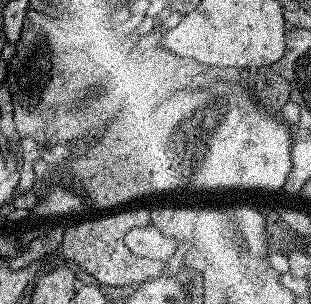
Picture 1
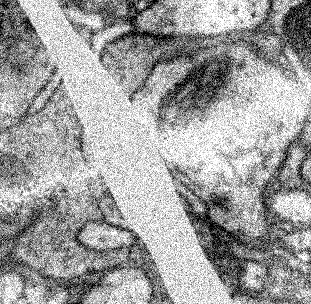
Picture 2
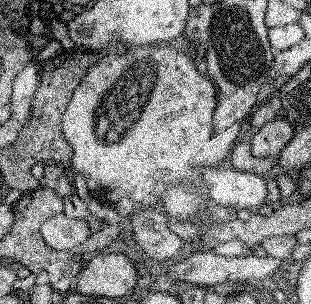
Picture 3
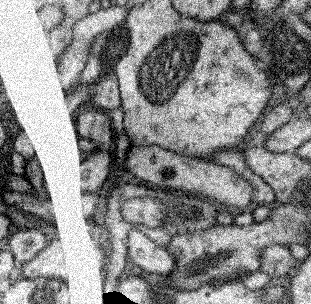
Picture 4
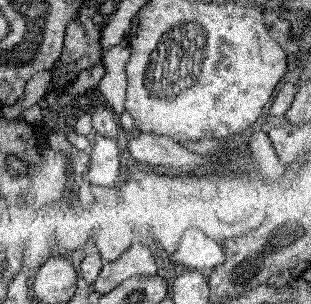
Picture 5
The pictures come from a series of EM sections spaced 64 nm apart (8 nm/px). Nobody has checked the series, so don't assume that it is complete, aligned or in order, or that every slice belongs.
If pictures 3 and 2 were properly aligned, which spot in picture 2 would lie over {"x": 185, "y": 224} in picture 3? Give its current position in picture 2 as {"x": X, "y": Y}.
{"x": 232, "y": 232}

